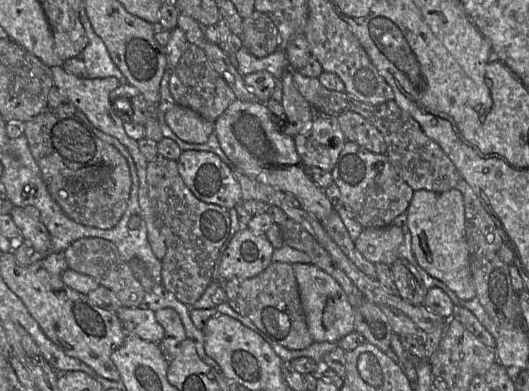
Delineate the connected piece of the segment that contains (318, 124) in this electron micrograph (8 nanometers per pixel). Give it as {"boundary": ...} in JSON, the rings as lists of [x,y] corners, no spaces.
{"boundary":[[[316,115],[306,129],[294,136],[296,151],[304,165],[332,171],[347,140],[337,116]]]}

